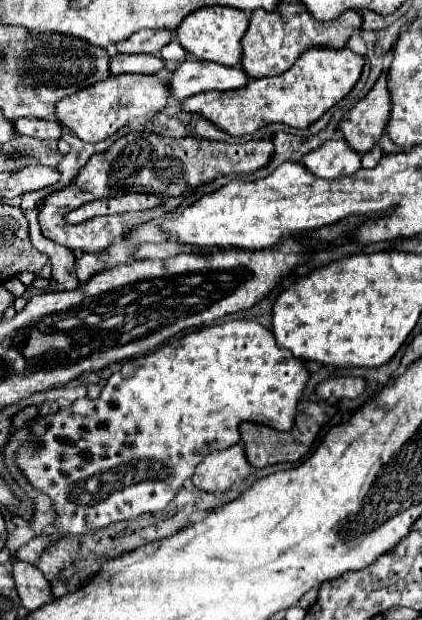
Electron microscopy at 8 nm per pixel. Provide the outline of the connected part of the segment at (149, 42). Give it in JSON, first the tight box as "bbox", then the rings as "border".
{"bbox":[117,30,171,54],"border":[[[141,30],[117,44],[121,54],[157,54],[171,40],[171,30]]]}

